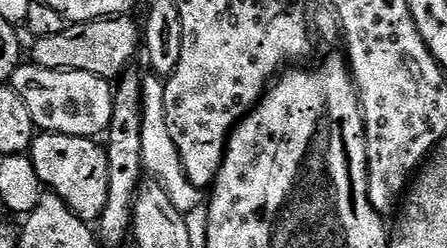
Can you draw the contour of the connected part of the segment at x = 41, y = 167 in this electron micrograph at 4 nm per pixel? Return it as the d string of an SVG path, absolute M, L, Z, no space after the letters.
M37 133L32 142L30 157L34 164L34 172L38 172L38 180L45 191L57 194L83 222L92 224L99 219L100 213L106 208L108 195L108 151L103 145L99 146L96 138L82 136L66 136L65 134Z

